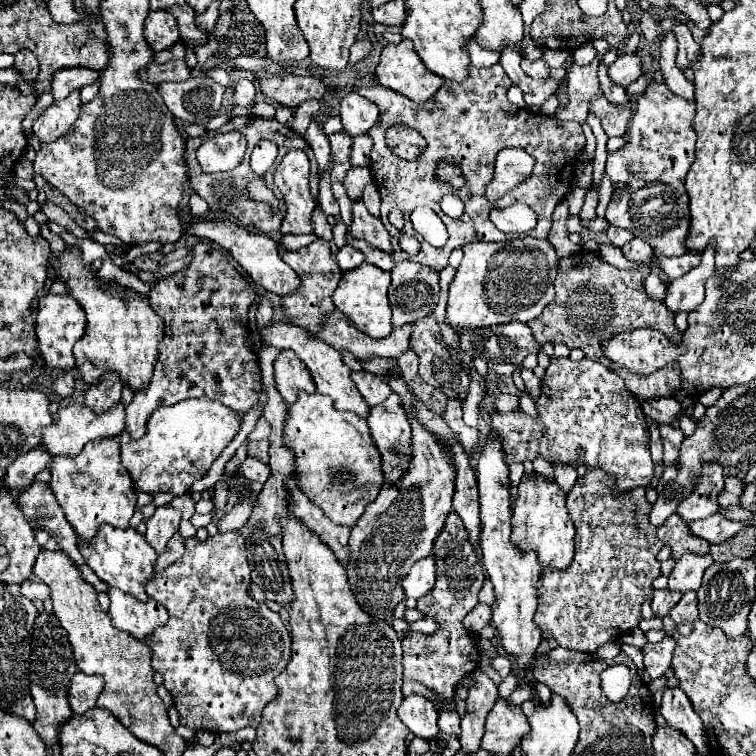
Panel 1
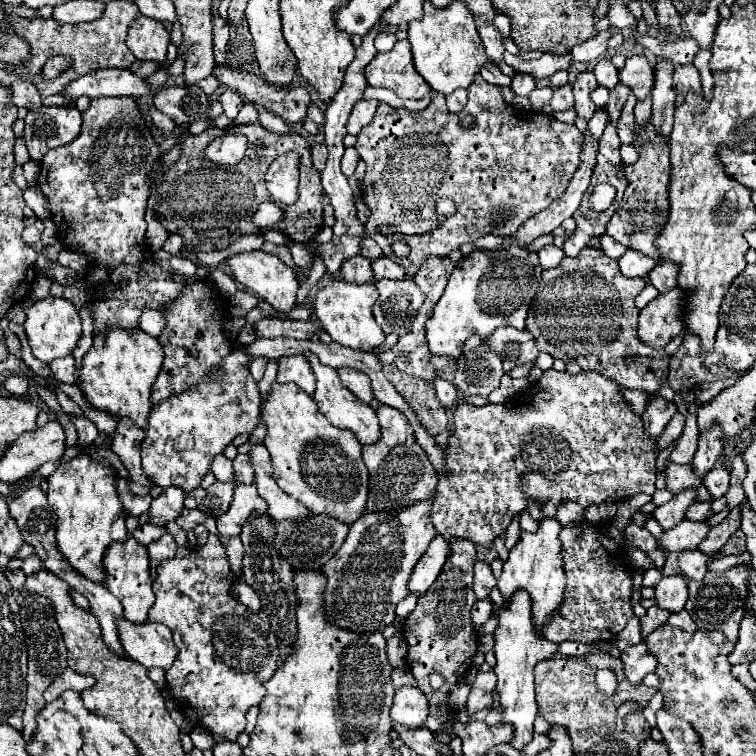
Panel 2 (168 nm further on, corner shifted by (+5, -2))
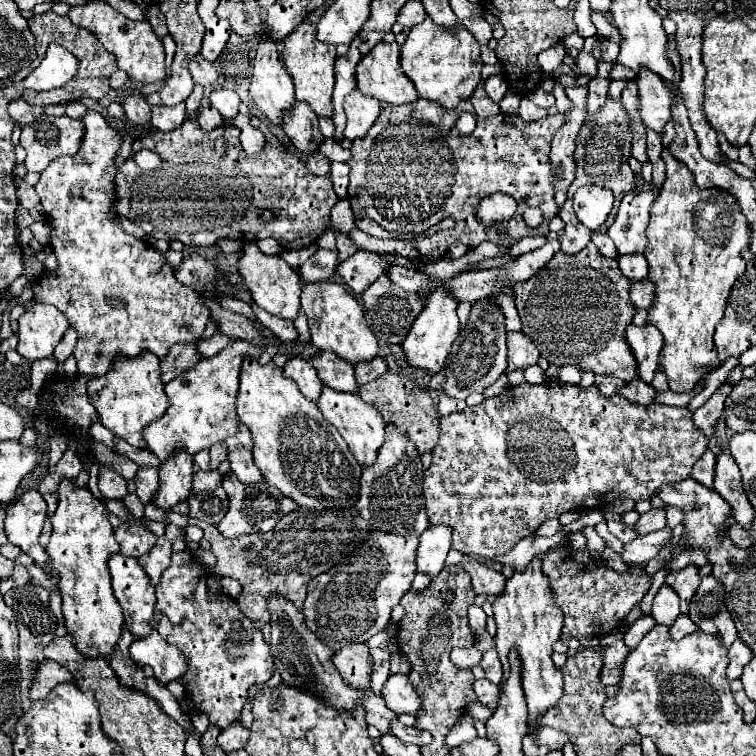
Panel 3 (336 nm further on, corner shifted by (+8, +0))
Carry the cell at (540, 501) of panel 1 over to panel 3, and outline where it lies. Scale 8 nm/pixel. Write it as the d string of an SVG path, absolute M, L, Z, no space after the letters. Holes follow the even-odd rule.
M535 557L525 573L515 573L511 579L507 579L503 595L499 595L493 601L495 611L495 623L497 623L497 635L495 635L495 649L499 653L499 659L503 663L505 675L501 681L501 691L505 685L505 679L509 677L509 651L517 651L521 661L521 683L523 693L529 707L529 731L531 735L537 733L537 719L551 707L555 707L561 699L563 691L563 675L553 665L553 643L561 637L563 617L561 609L555 605L555 597L549 591L549 579L541 573L541 559Z

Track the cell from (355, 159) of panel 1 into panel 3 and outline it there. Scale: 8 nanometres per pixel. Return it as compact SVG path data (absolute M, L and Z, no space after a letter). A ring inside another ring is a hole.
M333 163L329 177L333 181L333 191L339 199L347 197L347 185L349 185L349 165L347 163Z

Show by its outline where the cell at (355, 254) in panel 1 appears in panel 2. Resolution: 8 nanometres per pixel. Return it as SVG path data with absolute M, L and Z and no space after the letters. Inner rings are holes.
M362 255L350 257L348 261L344 261L344 265L340 269L340 277L350 283L368 283L372 279L370 261Z

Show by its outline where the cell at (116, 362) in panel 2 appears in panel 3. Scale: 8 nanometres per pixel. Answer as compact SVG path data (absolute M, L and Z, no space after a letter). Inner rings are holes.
M145 353L137 359L117 359L117 363L113 363L111 371L107 371L105 377L93 377L89 381L87 395L91 399L91 405L97 409L101 423L113 435L125 439L137 449L145 449L143 429L169 409L169 399L165 399L165 385L161 383L159 359L151 353Z

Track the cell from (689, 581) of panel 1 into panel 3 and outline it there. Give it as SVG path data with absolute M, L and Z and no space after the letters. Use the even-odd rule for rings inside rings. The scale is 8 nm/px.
M663 585L659 589L659 593L653 599L653 609L651 609L651 617L655 619L657 625L665 625L671 627L675 623L675 619L679 617L679 597L677 593L669 587Z

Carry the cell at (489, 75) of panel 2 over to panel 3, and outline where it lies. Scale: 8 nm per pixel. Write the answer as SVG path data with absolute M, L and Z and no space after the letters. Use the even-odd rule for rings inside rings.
M493 75L485 81L485 91L495 103L499 103L503 99L503 95L507 93L507 81L501 75Z

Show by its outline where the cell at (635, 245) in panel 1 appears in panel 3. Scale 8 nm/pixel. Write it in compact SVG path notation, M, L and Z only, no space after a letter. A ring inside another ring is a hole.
M633 253L633 255L621 255L617 257L619 267L623 271L625 277L629 277L631 281L641 281L647 277L647 259L641 253Z

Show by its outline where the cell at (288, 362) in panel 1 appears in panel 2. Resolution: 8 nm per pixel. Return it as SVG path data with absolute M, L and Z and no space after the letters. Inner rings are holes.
M296 355L296 357L282 357L278 359L278 383L296 383L300 389L304 389L308 395L314 393L316 377L310 369L310 363Z

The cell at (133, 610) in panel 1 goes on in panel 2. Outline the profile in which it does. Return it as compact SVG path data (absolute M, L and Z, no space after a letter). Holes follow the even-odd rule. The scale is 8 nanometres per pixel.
M122 617L120 625L116 627L120 633L124 653L148 669L168 669L178 655L178 649L172 643L172 633L164 623L146 621L138 625Z

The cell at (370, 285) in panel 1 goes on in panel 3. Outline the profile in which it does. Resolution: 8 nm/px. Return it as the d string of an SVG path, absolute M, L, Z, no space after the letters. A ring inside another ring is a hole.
M331 281L303 283L301 307L309 319L313 347L333 351L351 365L377 357L377 339L375 339L373 331L367 327L363 309L357 303L357 299L351 293L347 293L347 289L343 285L331 283Z

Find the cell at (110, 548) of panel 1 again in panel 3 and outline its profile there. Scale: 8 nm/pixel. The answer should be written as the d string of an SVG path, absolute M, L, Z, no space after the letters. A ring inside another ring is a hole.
M121 553L111 555L109 573L113 595L117 597L123 615L125 627L135 639L143 639L151 633L151 619L155 609L155 587L149 583L149 577L133 557Z

